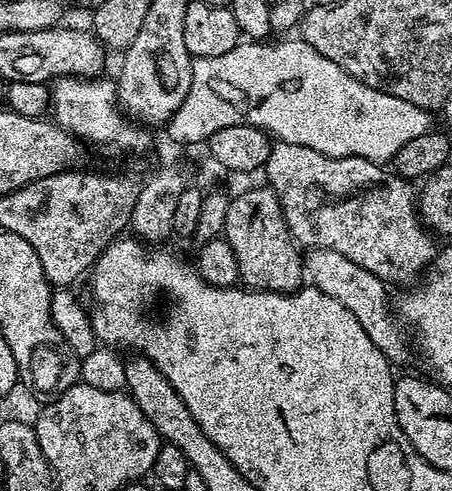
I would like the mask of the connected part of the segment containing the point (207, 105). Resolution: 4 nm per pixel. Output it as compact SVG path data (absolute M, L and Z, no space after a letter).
M241 40L230 52L222 56L193 59L190 91L179 105L177 112L166 124L169 136L176 142L203 143L212 138L214 132L235 125L234 106L244 110L247 125L259 126L261 130L281 142L302 144L335 158L365 158L381 164L392 160L408 140L426 133L430 129L429 111L418 108L398 96L390 96L381 90L370 88L350 76L334 60L322 56L309 42L280 42L277 46L264 46L260 40Z

